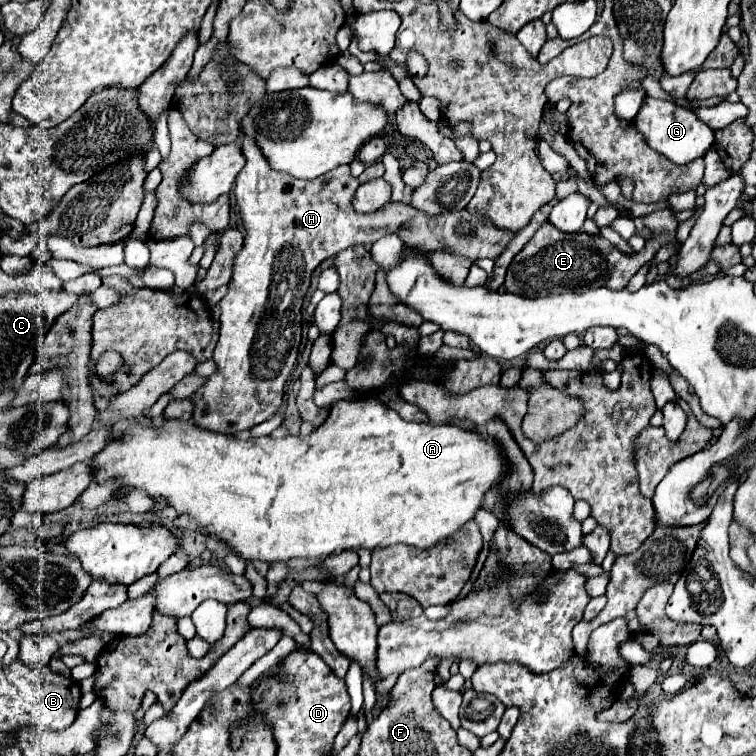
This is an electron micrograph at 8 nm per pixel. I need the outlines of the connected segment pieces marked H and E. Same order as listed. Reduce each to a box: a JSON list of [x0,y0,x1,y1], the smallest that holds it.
[[190,134,516,434],[506,210,680,296]]

